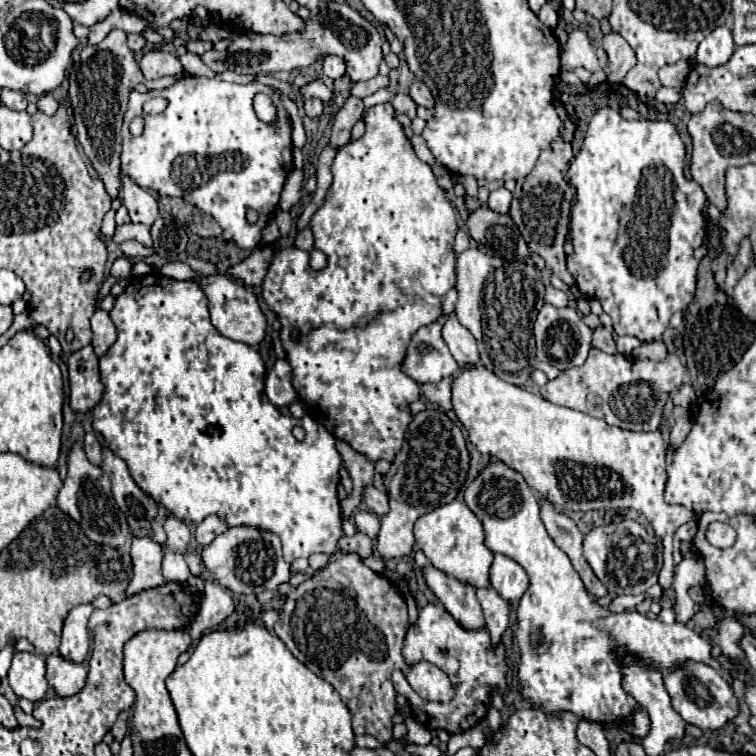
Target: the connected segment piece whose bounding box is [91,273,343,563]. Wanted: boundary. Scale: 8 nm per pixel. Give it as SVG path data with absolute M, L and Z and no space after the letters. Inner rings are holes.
M147 273L141 277L131 277L125 291L117 297L115 307L109 311L111 321L117 327L117 341L111 345L111 349L99 359L99 373L101 381L105 385L101 401L91 409L93 415L93 429L99 431L105 437L105 443L111 447L111 451L121 457L135 483L153 497L155 503L169 509L175 517L183 521L201 523L207 515L219 515L225 519L229 527L235 525L251 525L265 531L275 531L281 537L283 543L283 557L291 563L299 557L309 557L311 553L335 553L335 543L343 537L341 531L341 507L337 499L337 483L339 483L339 467L341 467L341 455L335 449L335 437L315 419L305 415L303 419L295 419L289 415L283 415L273 405L262 405L261 396L264 392L264 380L266 367L261 359L261 353L253 347L223 337L209 321L209 309L207 309L207 297L197 281L175 281L159 273ZM301 425L305 429L305 439L297 441L293 437L293 427Z

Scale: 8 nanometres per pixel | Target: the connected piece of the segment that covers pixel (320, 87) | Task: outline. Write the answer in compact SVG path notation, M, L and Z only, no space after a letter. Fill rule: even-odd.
M313 79L313 81L309 81L307 85L303 85L303 87L299 89L299 93L301 93L303 99L317 97L317 99L321 99L321 101L329 101L333 91L331 91L331 89L329 89L321 79Z

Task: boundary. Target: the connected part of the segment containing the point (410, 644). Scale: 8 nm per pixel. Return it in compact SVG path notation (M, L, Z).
M427 603L425 607L421 607L419 611L419 617L417 617L417 623L415 625L409 625L407 629L407 637L405 637L405 645L403 645L403 659L407 661L407 665L415 665L419 661L429 661L433 665L437 665L439 669L447 673L447 677L451 679L453 687L455 687L455 697L449 701L449 703L431 703L431 701L425 701L420 697L413 689L411 685L407 683L403 671L393 671L393 685L395 691L401 695L407 697L409 701L409 707L413 711L413 717L429 731L437 731L437 729L447 729L447 733L463 733L471 727L475 727L481 719L485 719L487 711L489 711L489 703L491 703L491 695L493 691L499 689L501 695L507 693L507 663L505 663L505 647L503 643L497 643L497 647L491 645L491 635L485 627L481 629L465 629L461 627L451 613L447 613L447 609L437 603Z

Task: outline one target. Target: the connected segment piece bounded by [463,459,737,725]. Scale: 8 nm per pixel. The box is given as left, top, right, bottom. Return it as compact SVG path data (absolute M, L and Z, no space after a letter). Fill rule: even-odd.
M491 459L485 469L479 471L475 481L467 485L463 499L467 507L477 515L477 519L483 523L485 529L485 545L493 553L501 553L517 561L529 575L529 589L521 597L517 607L517 621L519 629L515 633L517 643L521 647L521 665L519 665L519 679L523 683L523 695L535 705L545 709L547 713L555 711L571 711L581 719L595 721L595 723L617 723L623 721L627 715L631 715L639 705L631 695L627 695L621 687L621 671L619 663L613 655L613 651L623 645L633 653L639 653L645 661L655 663L657 669L669 671L671 667L693 659L707 665L713 665L715 669L729 667L733 677L735 667L729 663L725 655L719 659L711 659L711 645L707 639L699 637L695 631L687 629L683 623L665 625L657 619L647 619L641 613L611 613L605 607L599 607L593 597L587 595L583 581L575 573L569 557L555 547L553 539L547 535L543 521L539 517L539 499L537 493L527 485L523 475L511 467L507 467L499 459Z

